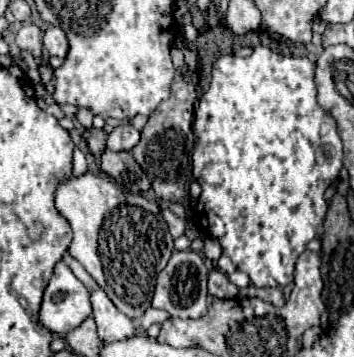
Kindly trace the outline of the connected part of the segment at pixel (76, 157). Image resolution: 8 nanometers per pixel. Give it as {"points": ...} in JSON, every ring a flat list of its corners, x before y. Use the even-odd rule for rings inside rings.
{"points":[[75,146,73,152,73,175,79,176,87,170,87,162,85,162,85,154,81,152,79,146]]}

